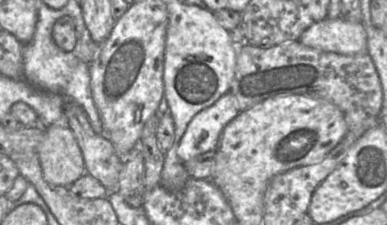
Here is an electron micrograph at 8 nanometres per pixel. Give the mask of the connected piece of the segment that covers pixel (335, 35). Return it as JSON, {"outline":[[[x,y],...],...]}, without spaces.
{"outline":[[[327,17],[312,24],[301,34],[299,42],[342,55],[367,52],[367,33],[363,24],[350,22],[343,17]]]}

